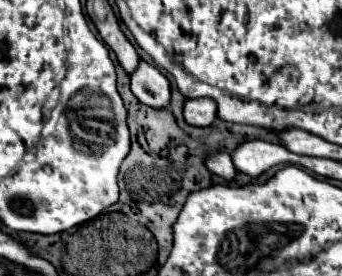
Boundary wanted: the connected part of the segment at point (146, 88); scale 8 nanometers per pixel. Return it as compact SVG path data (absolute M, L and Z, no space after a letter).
M139 60L139 66L131 74L131 92L147 106L169 108L171 92L169 80L153 64Z

